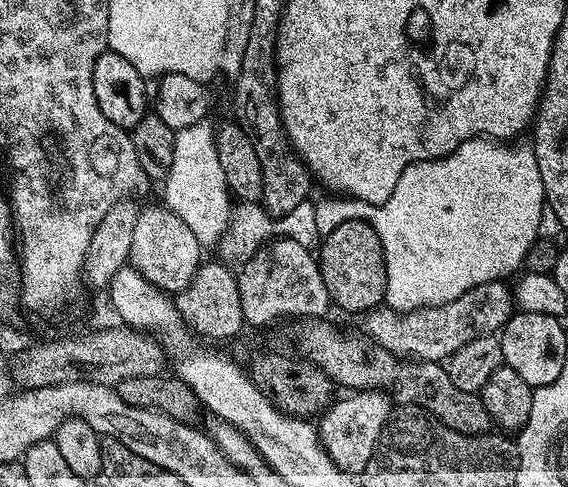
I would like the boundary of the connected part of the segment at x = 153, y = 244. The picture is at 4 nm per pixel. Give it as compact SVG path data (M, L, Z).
M166 206L142 207L132 237L129 254L130 267L143 274L152 285L167 294L181 292L190 284L191 278L200 268L203 247L189 226Z

